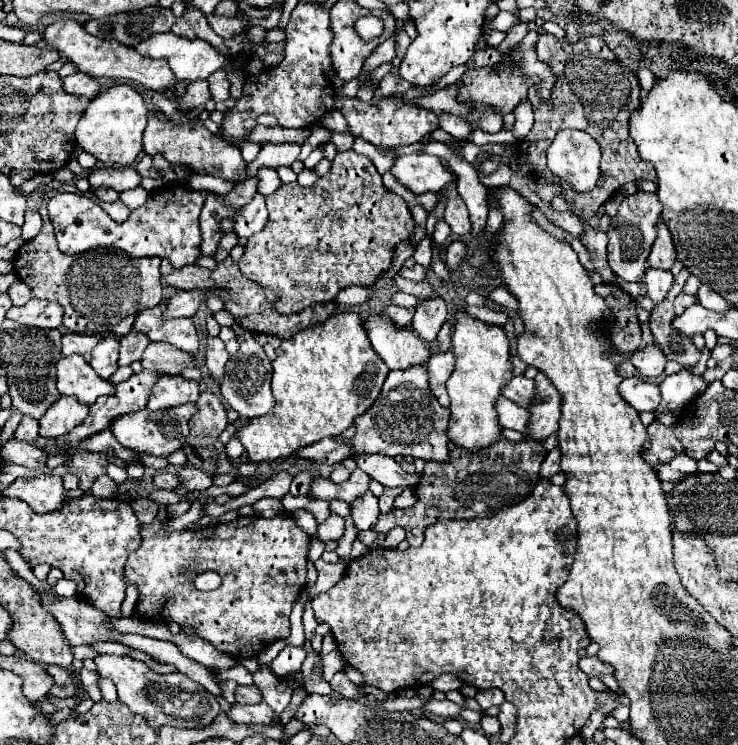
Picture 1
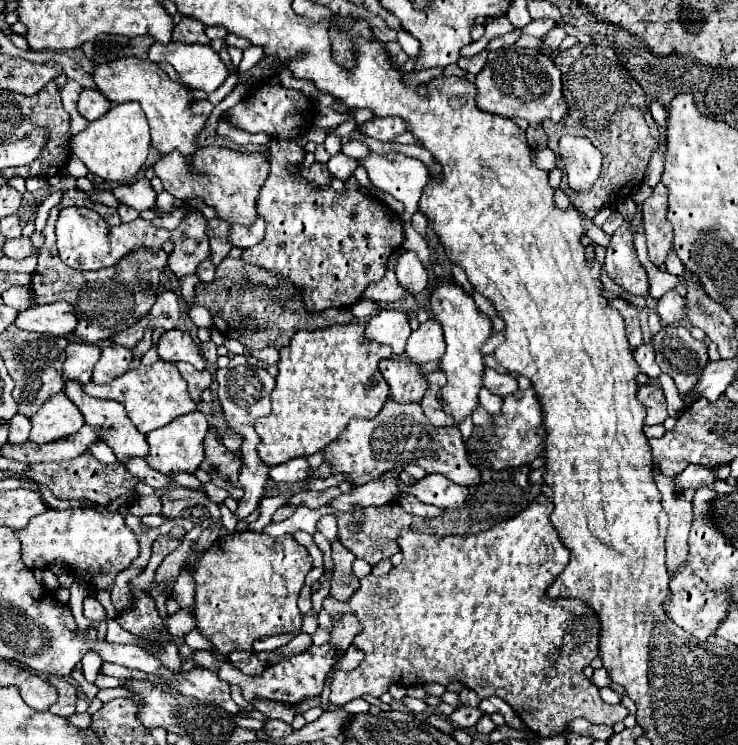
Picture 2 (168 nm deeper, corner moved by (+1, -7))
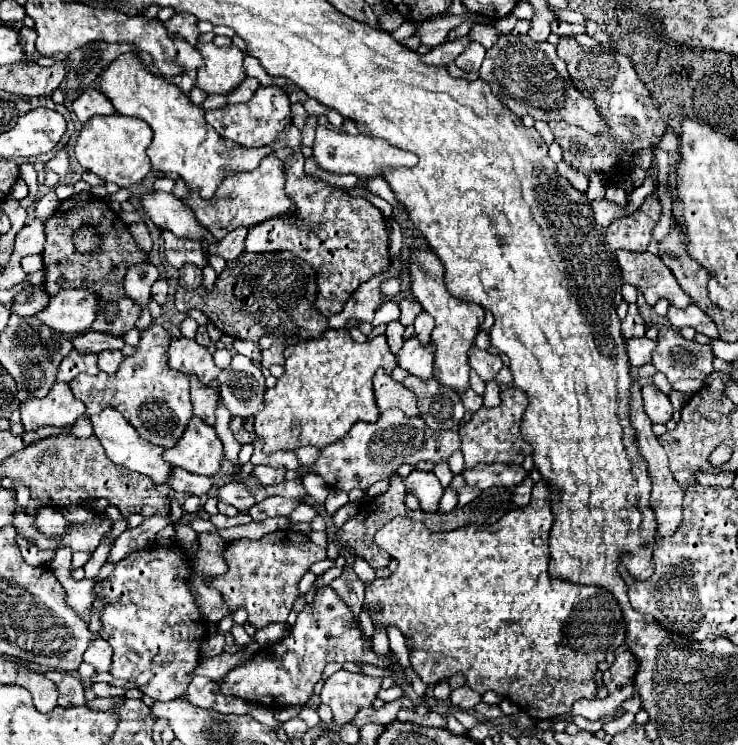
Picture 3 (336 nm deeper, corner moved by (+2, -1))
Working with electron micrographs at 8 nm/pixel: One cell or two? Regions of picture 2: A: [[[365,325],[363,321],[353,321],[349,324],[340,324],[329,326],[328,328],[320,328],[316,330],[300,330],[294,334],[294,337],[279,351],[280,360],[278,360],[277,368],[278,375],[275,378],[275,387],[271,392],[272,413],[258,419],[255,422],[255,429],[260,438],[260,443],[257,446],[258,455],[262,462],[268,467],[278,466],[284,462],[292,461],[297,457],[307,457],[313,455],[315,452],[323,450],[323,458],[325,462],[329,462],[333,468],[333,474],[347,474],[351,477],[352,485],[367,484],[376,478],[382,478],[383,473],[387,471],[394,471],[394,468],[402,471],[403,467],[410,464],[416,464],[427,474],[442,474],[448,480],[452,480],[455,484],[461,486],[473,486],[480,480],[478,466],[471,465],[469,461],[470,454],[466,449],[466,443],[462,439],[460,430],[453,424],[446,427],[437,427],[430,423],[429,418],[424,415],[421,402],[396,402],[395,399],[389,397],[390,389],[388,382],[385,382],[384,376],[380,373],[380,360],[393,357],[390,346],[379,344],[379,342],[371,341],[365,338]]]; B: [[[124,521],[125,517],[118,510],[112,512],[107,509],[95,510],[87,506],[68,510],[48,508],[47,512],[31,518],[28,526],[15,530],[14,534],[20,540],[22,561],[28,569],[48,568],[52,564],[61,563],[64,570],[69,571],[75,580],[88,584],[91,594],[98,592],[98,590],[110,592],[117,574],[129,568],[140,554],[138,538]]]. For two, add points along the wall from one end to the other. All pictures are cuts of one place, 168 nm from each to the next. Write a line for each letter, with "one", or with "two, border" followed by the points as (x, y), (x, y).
A: two, border (389, 397), (373, 417), (353, 418), (338, 437), (322, 449)
B: one

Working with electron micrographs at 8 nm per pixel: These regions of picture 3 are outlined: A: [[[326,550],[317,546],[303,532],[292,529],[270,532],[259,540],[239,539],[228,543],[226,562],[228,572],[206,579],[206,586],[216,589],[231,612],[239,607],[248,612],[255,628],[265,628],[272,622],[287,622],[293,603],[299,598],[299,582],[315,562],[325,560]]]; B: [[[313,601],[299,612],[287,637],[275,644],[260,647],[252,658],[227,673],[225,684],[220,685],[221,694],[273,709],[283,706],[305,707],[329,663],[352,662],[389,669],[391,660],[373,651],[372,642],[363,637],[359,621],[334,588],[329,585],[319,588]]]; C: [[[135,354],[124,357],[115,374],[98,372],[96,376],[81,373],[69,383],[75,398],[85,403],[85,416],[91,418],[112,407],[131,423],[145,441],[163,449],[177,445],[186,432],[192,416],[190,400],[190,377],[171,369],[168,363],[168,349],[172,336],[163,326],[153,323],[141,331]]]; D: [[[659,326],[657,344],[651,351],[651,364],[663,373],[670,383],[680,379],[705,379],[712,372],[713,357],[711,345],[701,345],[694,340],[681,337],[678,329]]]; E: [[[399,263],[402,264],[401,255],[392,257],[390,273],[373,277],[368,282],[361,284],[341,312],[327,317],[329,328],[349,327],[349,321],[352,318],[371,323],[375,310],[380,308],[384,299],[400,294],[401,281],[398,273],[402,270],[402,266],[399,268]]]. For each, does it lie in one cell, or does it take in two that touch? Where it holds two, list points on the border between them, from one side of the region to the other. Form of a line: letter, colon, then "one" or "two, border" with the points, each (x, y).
A: one
B: one
C: one
D: one
E: two, border (397, 277), (387, 277), (378, 286), (380, 294), (384, 298)

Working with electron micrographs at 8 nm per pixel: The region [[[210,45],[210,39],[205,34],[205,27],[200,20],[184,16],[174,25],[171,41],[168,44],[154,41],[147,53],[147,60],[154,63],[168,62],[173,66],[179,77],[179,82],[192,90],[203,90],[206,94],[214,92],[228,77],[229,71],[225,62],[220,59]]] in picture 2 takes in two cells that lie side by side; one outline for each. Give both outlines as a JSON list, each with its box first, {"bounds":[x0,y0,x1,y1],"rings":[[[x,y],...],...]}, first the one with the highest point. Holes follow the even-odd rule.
[{"bounds":[171,16,210,45],"rings":[[[184,16],[176,26],[174,25],[171,41],[210,45],[210,39],[205,34],[204,24],[200,20],[188,16]]]},{"bounds":[147,41,229,94],"rings":[[[154,41],[148,50],[147,60],[168,62],[177,72],[181,84],[210,94],[223,84],[229,74],[225,62],[218,55],[209,45]]]}]

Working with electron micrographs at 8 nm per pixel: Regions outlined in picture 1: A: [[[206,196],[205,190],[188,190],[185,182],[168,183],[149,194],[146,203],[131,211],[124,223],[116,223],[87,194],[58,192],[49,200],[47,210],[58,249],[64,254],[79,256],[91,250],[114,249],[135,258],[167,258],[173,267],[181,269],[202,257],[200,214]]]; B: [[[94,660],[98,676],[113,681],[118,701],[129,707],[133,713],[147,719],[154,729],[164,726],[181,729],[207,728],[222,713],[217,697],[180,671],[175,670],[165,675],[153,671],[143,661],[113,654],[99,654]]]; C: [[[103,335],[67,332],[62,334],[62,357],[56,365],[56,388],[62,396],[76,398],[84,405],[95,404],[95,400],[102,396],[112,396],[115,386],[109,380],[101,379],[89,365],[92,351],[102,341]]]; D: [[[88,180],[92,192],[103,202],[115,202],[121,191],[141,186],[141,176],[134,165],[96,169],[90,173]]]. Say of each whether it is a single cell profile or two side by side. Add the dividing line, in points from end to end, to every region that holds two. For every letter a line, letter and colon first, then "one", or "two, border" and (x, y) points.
A: one
B: one
C: two, border (62, 356), (77, 353), (88, 362)
D: two, border (92, 188), (103, 185), (112, 187), (119, 192)

